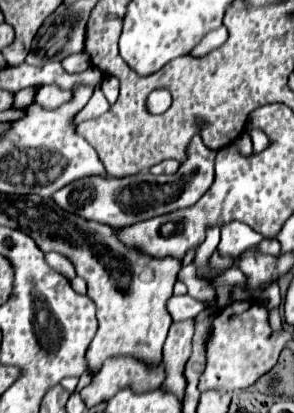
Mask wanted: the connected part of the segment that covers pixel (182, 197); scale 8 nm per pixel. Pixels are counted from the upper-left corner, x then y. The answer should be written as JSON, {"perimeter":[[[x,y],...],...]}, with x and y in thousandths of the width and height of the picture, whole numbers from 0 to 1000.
{"perimeter":[[[667,324],[643,344],[636,378],[595,421],[575,421],[575,426],[459,421],[459,426],[425,426],[425,431],[310,426],[310,431],[282,431],[282,436],[255,436],[228,446],[201,465],[187,465],[180,484],[228,513],[255,523],[282,523],[289,533],[323,533],[378,552],[418,552],[432,542],[507,533],[507,528],[663,494],[724,446],[731,378],[738,378],[738,363],[704,358],[684,332]]]}

